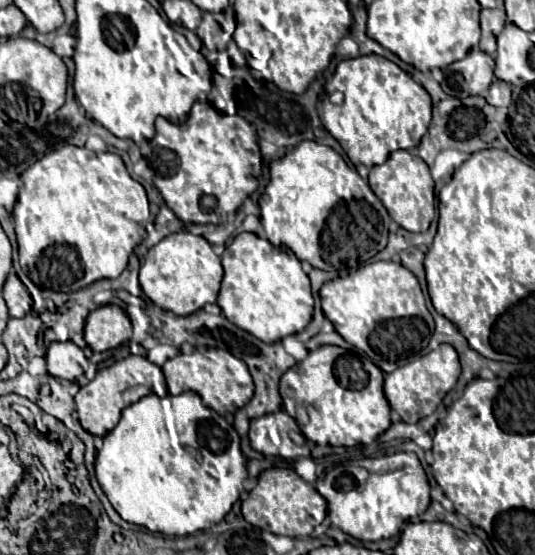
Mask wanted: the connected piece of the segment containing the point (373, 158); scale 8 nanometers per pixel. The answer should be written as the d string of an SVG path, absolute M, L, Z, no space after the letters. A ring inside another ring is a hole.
M365 55L365 57L355 57L355 59L345 59L337 65L333 79L333 87L345 95L345 101L341 105L333 105L331 101L321 101L319 103L319 117L325 129L339 141L347 157L351 159L353 165L381 165L387 161L389 153L397 149L411 149L417 147L421 137L425 135L429 121L431 121L431 97L429 93L415 83L399 65L393 61L379 57L379 55Z

